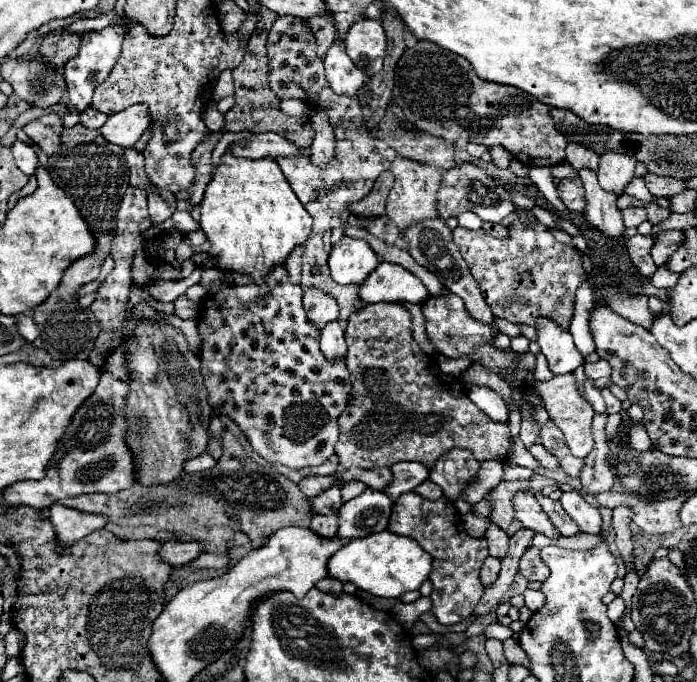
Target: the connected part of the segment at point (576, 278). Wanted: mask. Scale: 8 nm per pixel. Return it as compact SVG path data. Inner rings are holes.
M515 218L509 224L507 238L493 238L485 230L457 226L453 230L453 242L459 246L463 260L479 282L481 292L497 318L529 326L535 326L539 318L549 318L563 330L569 330L575 292L587 278L577 248L557 242L551 230L539 220L529 224L523 218ZM523 274L529 274L529 278L523 278Z

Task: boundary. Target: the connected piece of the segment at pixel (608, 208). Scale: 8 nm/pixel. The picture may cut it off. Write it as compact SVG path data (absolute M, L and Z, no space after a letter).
M579 170L579 178L585 188L585 218L593 224L599 232L609 238L621 238L625 232L621 212L617 208L617 198L613 194L605 194L597 182L597 174L589 170Z

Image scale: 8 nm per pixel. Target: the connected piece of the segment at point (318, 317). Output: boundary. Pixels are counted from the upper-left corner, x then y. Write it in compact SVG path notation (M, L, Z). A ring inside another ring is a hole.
M307 290L303 296L303 308L309 322L313 322L319 332L325 328L325 324L339 318L339 306L333 302L333 298L321 294L321 290Z

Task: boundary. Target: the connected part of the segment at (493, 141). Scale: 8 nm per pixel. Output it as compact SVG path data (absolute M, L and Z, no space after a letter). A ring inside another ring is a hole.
M419 42L405 50L395 68L393 100L405 118L427 134L451 142L503 146L527 168L565 162L567 140L555 130L547 104L519 88L481 80L463 56L433 42Z

